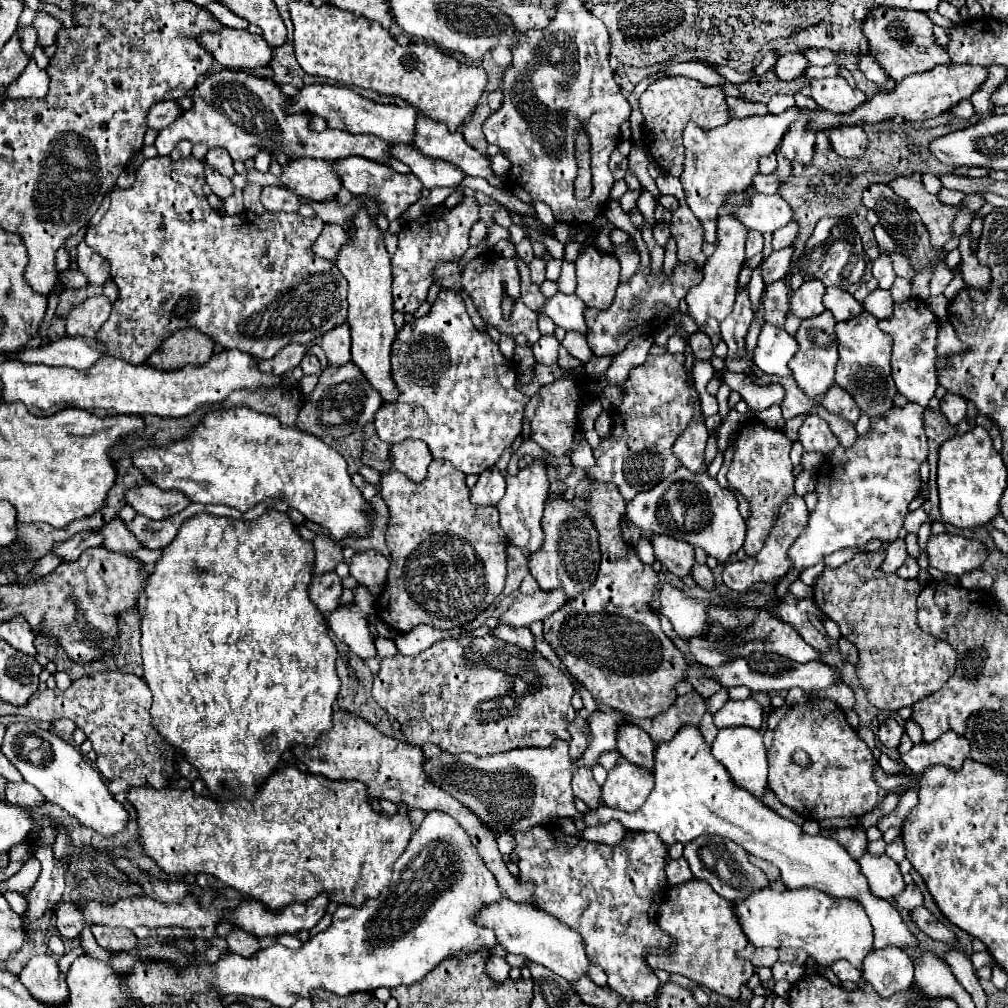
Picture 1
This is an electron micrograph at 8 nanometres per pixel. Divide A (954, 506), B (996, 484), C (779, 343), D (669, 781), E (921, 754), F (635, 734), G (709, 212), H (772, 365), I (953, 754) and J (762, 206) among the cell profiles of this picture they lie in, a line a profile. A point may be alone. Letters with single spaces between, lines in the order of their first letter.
A B
C H
D
E I
F
G
J

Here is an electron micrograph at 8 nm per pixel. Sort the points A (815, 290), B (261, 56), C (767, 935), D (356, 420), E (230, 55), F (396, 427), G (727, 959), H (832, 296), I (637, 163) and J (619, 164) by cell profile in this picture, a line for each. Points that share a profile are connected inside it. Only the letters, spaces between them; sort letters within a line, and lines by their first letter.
A
B E
C
D
F
G
H
I
J

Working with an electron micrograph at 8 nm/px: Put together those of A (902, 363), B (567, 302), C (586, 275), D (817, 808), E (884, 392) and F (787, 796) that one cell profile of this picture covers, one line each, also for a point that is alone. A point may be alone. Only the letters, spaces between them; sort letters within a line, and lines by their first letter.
A
B
C
D F
E

